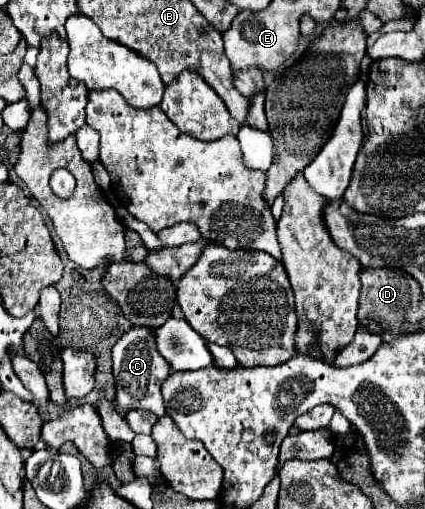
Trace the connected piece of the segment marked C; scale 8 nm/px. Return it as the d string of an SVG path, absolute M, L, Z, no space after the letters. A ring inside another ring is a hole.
M133 327L113 345L113 375L117 383L117 407L121 409L149 409L155 415L165 415L161 397L161 383L171 373L169 363L161 357L155 343L155 333L147 327Z

